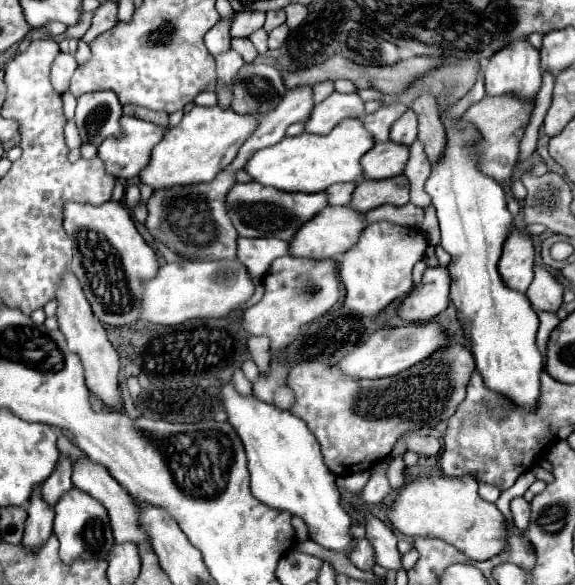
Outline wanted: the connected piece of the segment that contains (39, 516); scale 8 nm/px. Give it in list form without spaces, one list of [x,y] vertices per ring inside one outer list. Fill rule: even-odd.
[[[35,488],[29,506],[27,506],[27,522],[25,522],[25,534],[23,534],[23,546],[25,548],[37,548],[51,536],[53,532],[53,508],[43,500],[41,488]]]

